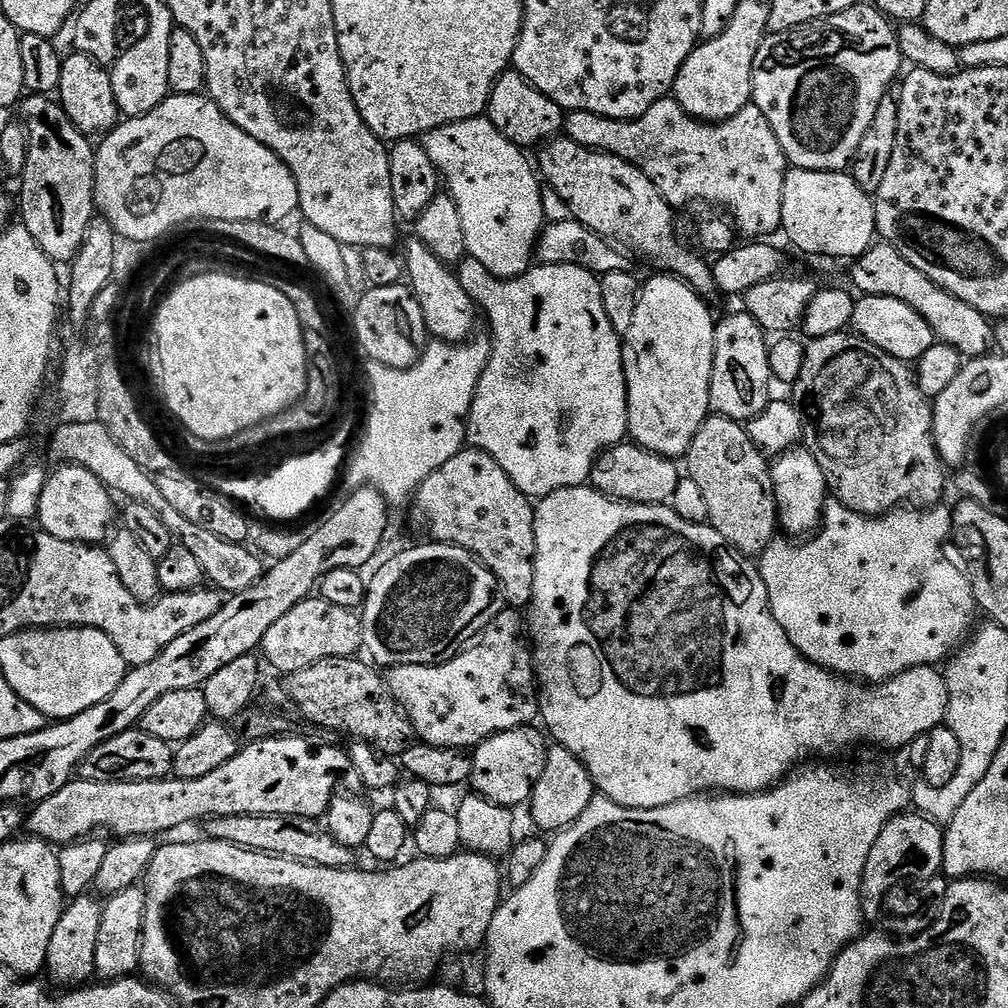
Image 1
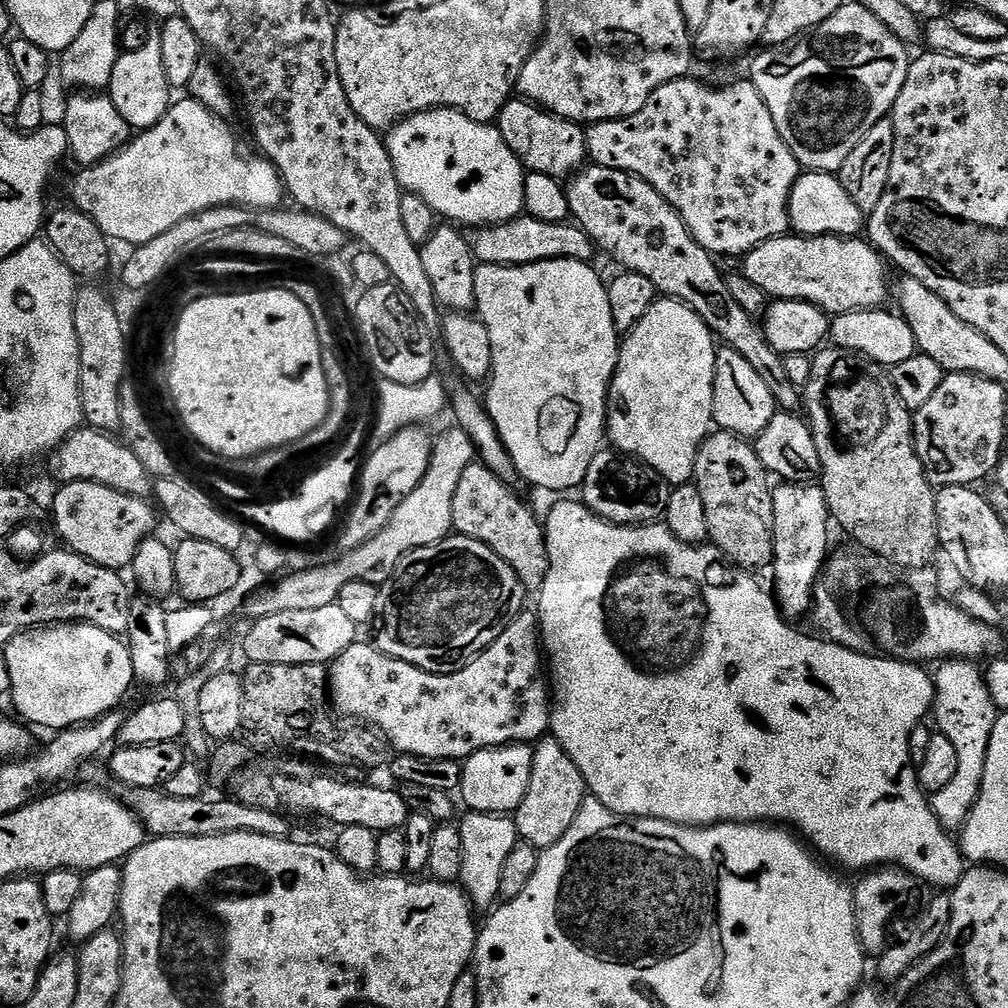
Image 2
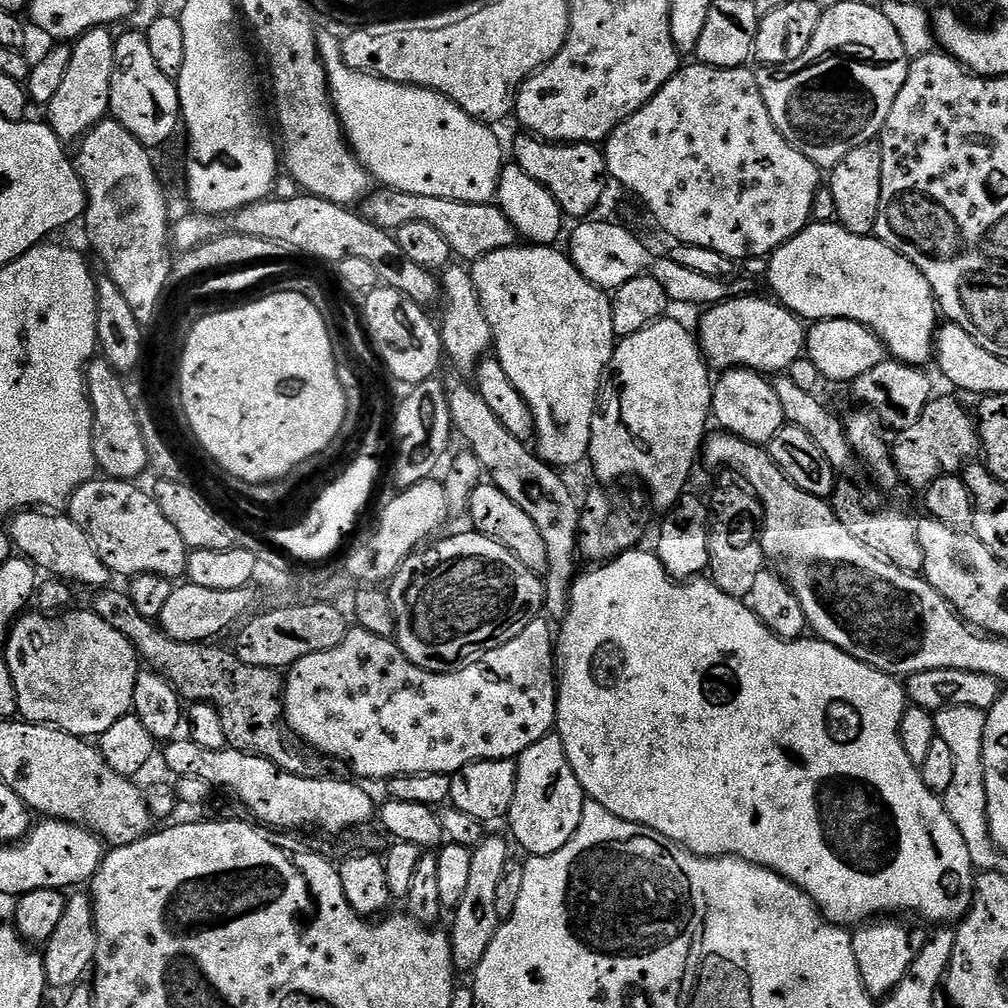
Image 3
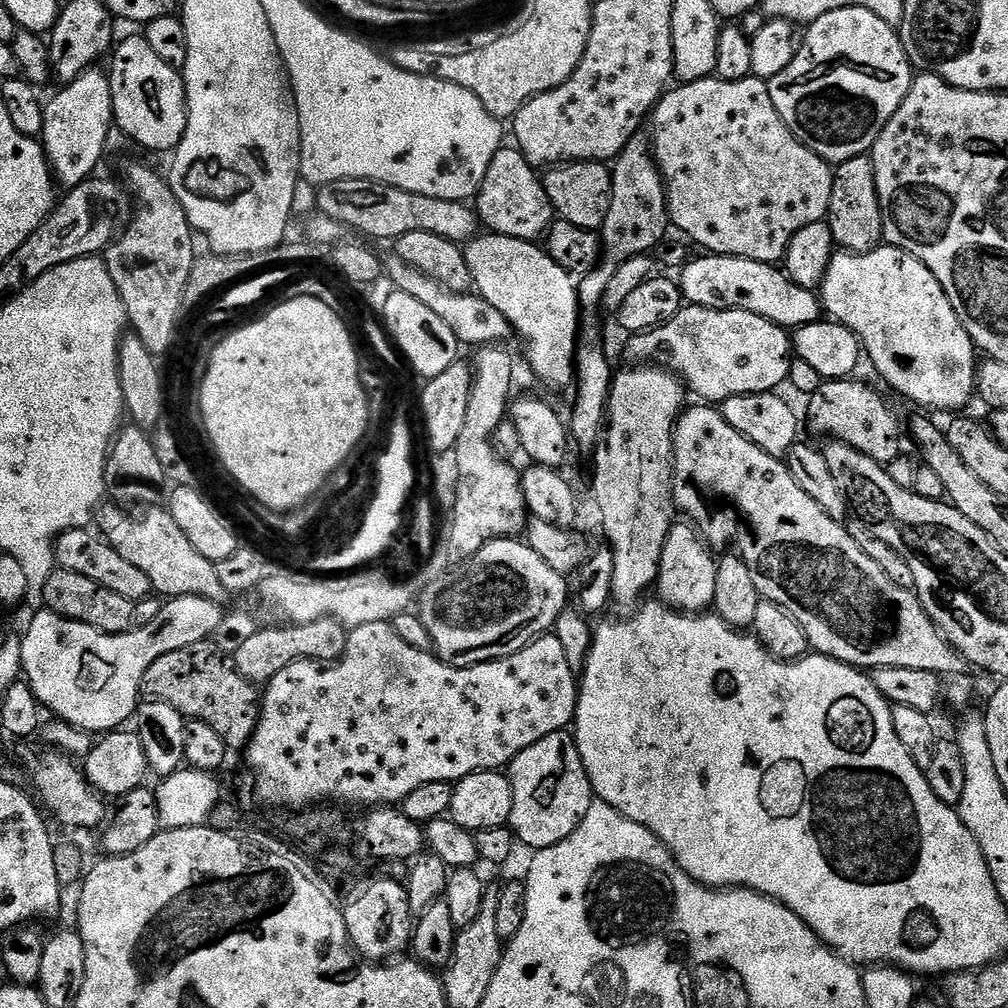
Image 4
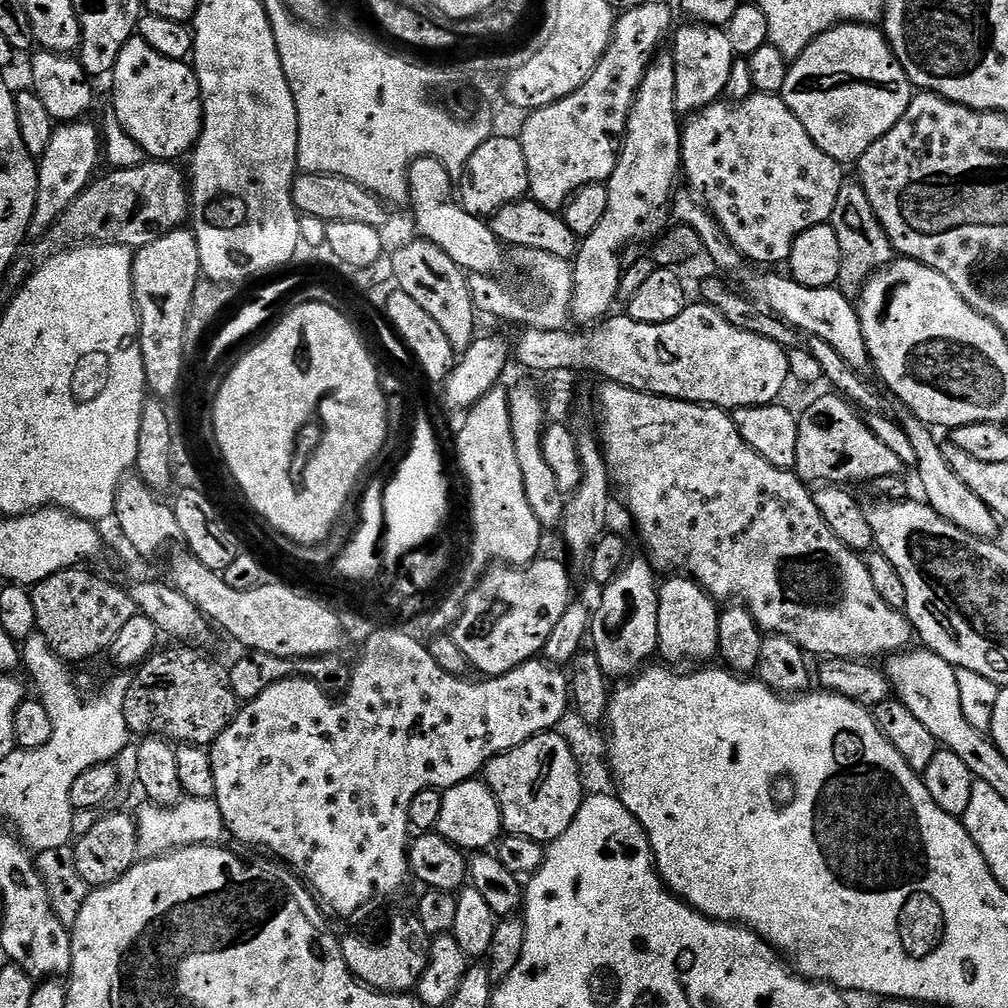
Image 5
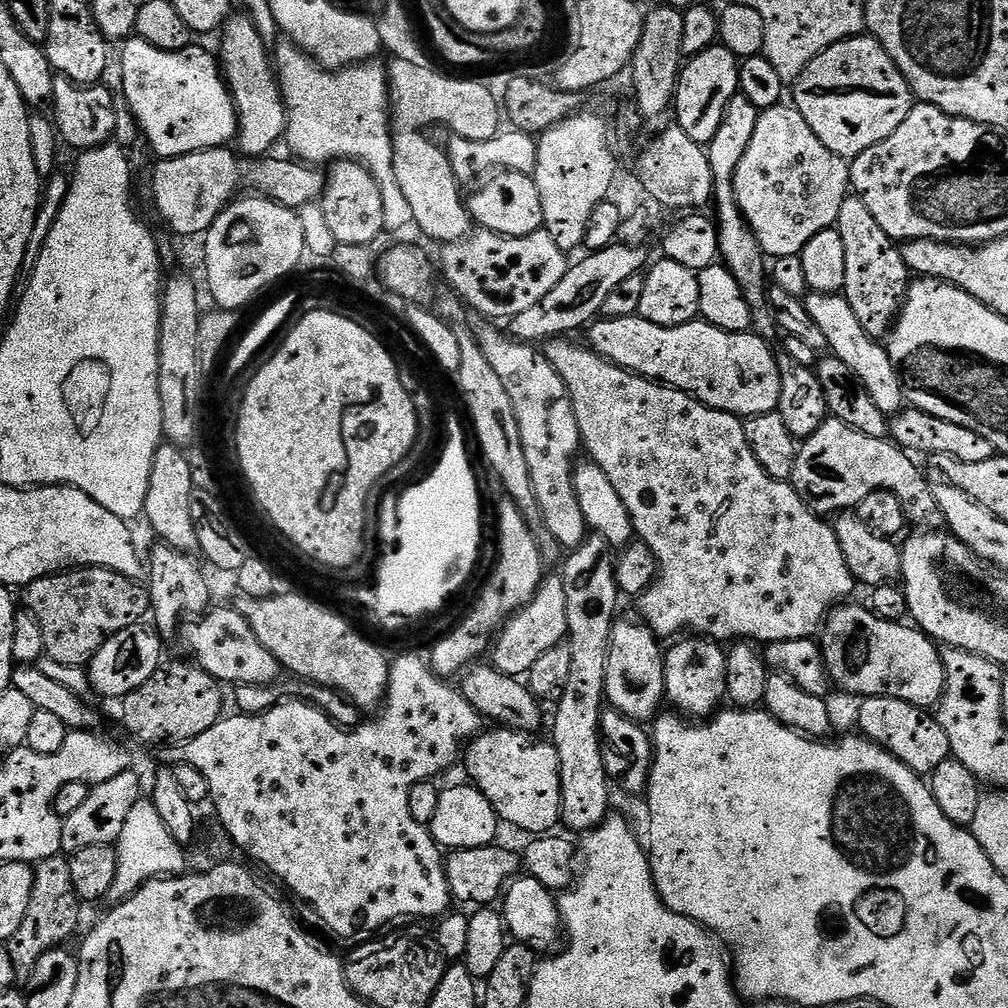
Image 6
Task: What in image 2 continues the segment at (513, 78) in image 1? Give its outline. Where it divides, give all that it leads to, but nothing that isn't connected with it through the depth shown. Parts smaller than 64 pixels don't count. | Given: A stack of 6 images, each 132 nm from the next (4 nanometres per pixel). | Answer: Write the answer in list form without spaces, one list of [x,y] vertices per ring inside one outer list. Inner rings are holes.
[[[508,100],[498,117],[498,127],[502,138],[506,138],[506,146],[514,150],[518,162],[528,172],[546,174],[564,182],[581,171],[588,160],[588,133],[585,125],[555,116],[530,100]]]

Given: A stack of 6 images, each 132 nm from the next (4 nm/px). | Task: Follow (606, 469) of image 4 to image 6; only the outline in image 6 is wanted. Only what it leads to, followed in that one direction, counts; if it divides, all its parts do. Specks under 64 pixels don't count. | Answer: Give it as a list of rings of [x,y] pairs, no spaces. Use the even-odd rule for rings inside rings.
[[[617,619],[612,625],[612,641],[606,658],[606,682],[604,683],[604,695],[607,703],[615,711],[629,716],[637,722],[648,722],[661,711],[660,703],[663,705],[666,700],[664,691],[664,654],[665,649],[660,648],[661,641],[648,629],[647,624],[639,619],[624,620]]]

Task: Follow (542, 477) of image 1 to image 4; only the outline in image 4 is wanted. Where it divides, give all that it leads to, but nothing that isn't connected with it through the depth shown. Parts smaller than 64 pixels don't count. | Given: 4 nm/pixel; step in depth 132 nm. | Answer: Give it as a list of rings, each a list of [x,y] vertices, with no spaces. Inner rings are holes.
[[[480,234],[468,241],[464,248],[466,266],[470,266],[475,291],[506,322],[513,333],[524,343],[524,352],[528,355],[528,364],[532,372],[548,388],[568,388],[574,384],[574,365],[576,363],[576,341],[580,329],[581,306],[576,297],[578,287],[573,273],[567,272],[539,243],[531,240],[519,240],[509,236]]]

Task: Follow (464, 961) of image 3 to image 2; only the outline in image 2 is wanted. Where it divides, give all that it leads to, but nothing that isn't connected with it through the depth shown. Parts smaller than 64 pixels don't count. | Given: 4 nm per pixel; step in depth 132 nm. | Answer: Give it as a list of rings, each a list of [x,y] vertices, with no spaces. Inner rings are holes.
[[[469,811],[467,815],[458,824],[462,834],[462,870],[459,883],[472,901],[473,909],[477,913],[487,913],[501,899],[502,866],[506,863],[510,850],[514,850],[518,843],[516,822],[511,815],[498,812]]]

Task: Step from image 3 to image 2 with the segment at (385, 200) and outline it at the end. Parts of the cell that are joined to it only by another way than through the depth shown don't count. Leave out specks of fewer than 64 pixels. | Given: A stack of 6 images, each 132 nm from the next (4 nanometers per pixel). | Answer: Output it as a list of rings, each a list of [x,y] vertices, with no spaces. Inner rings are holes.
[[[521,214],[508,224],[494,224],[491,228],[473,228],[467,233],[468,245],[476,255],[477,265],[493,264],[494,266],[526,266],[534,262],[547,260],[582,260],[591,261],[598,249],[592,239],[575,222],[542,222]]]

